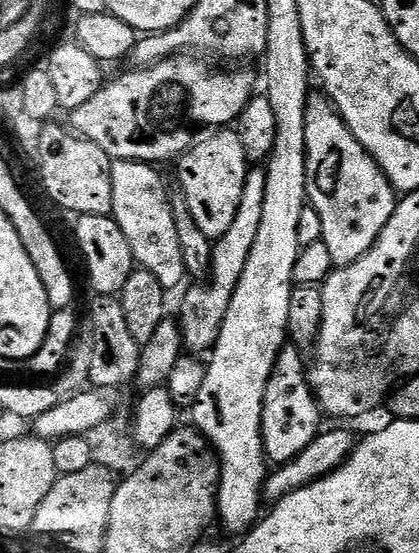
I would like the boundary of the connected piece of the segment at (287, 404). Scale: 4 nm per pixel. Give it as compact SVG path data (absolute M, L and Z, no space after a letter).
M287 344L281 350L280 360L275 364L273 375L267 384L261 421L261 439L266 459L274 467L295 460L295 456L299 456L299 452L303 452L303 448L307 448L307 444L311 444L311 440L315 440L323 430L323 425L321 426L323 411L317 404L313 387L309 385L308 373L289 363L300 357L300 354L296 346Z

